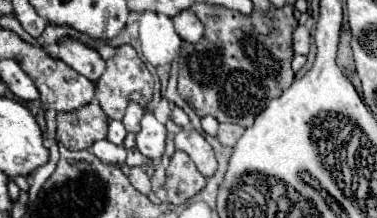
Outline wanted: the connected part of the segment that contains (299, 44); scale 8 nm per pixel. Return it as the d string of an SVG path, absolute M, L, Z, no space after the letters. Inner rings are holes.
M298 26L294 30L294 52L308 54L308 48L310 48L310 32L306 26Z

